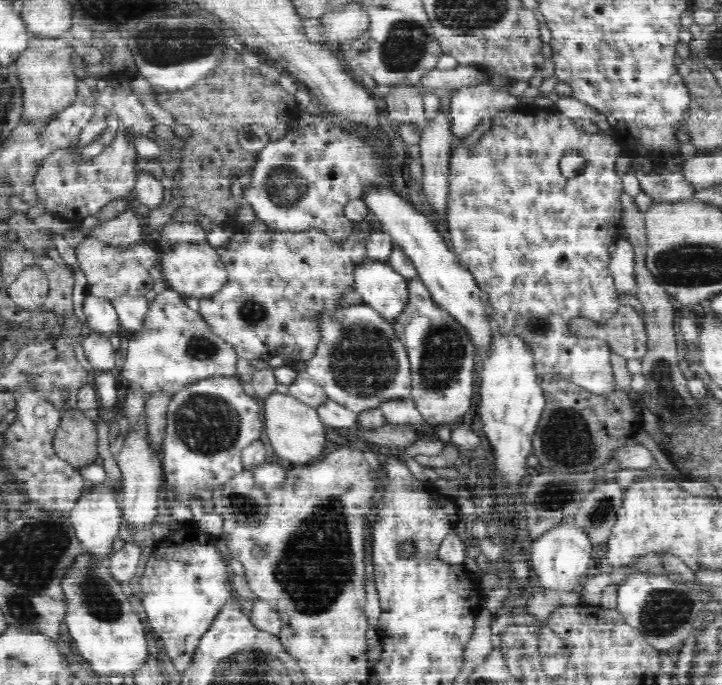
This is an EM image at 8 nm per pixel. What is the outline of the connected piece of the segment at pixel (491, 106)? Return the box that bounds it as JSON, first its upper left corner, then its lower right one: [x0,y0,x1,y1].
[450,82,520,138]

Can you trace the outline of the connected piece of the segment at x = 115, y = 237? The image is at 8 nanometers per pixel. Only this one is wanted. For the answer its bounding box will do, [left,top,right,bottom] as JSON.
[89,206,145,249]

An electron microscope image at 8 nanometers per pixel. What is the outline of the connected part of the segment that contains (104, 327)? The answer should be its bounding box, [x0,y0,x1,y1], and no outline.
[82,295,121,337]

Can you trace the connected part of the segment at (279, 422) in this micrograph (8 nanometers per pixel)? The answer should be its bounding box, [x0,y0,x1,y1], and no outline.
[262,391,326,464]

